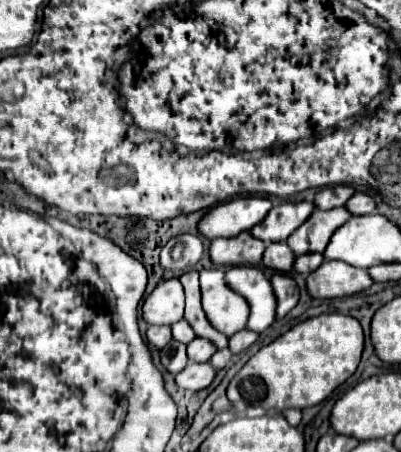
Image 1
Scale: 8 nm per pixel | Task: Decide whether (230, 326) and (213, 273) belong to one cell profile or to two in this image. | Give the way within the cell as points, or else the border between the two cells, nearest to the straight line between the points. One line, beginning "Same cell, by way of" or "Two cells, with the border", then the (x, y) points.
Same cell, by way of (223, 316)

